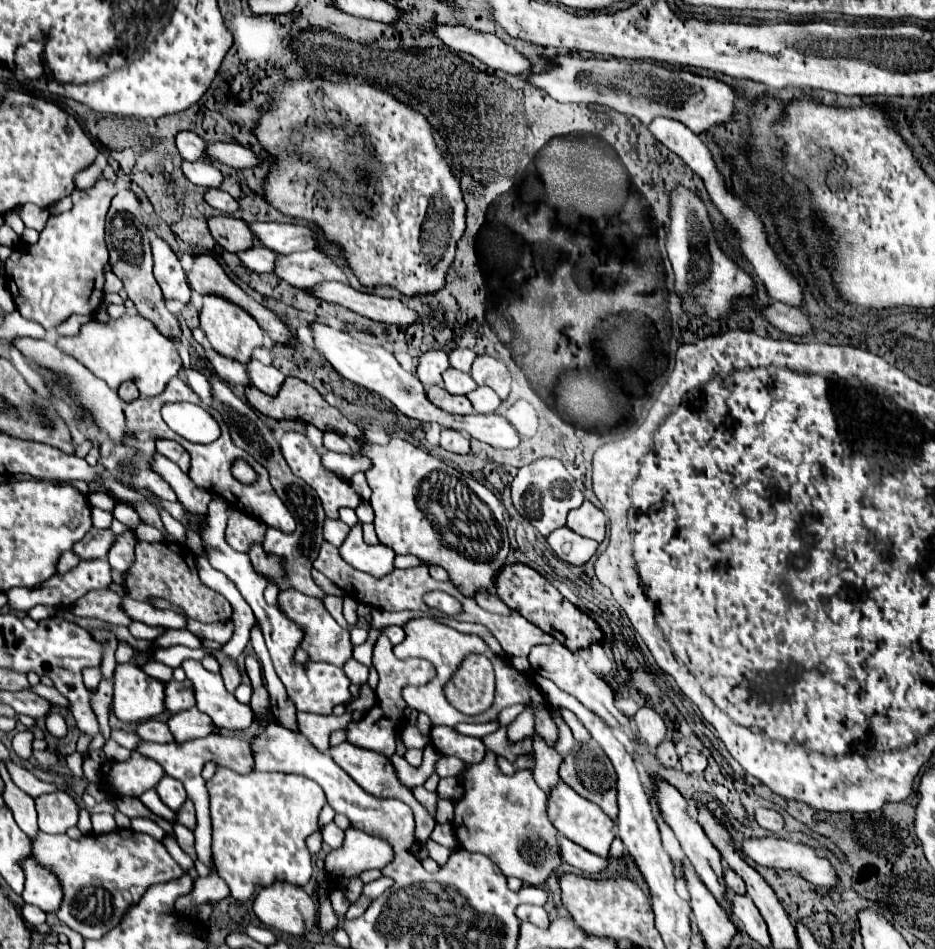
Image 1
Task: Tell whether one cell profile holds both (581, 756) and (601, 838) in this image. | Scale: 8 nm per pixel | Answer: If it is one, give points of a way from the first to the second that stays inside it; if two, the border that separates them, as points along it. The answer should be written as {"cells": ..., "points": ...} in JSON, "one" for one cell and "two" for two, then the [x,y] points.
{"cells":"two","points":[[569,786],[582,798],[586,798],[586,800],[590,800],[590,802],[598,805],[604,811],[604,814],[609,816],[610,820],[616,824]]}

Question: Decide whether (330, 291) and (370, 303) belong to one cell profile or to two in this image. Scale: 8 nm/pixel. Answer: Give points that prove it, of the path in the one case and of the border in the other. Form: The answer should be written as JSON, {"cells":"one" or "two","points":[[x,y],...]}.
{"cells":"one","points":[[350,297]]}

